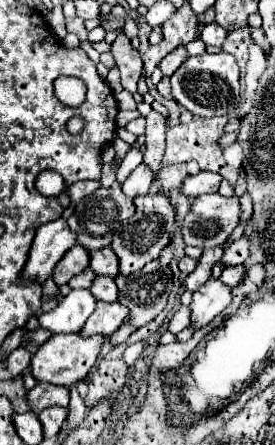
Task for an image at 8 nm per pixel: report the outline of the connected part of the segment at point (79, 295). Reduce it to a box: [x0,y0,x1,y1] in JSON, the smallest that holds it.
[38,289,96,333]

